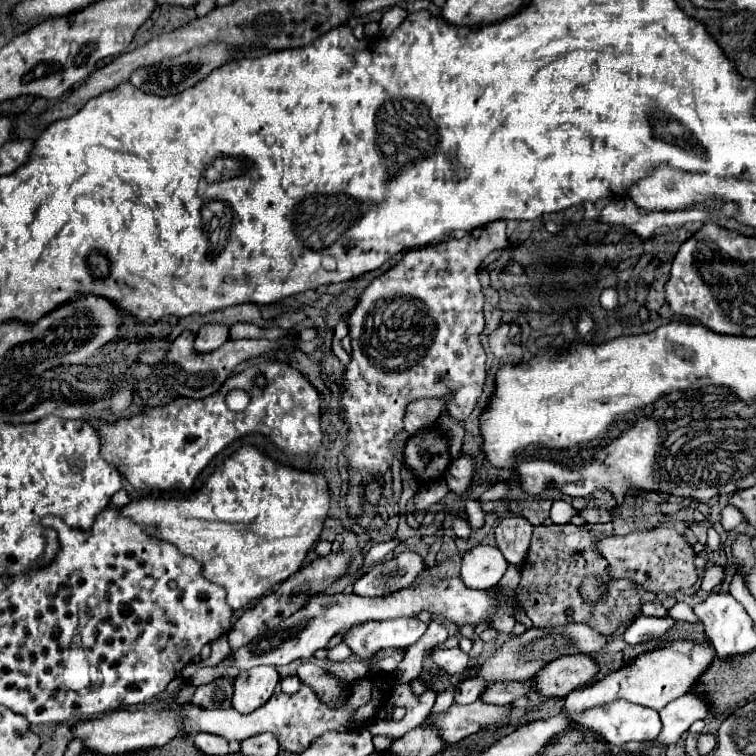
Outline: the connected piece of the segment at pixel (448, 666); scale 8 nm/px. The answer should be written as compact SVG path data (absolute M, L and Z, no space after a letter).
M453 647L453 649L437 649L431 659L445 671L445 673L451 673L451 675L459 675L467 669L467 663L469 663L469 655L465 651L461 651L459 647Z

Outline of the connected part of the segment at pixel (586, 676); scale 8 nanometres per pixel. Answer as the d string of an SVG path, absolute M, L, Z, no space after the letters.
M563 655L553 659L549 665L545 665L535 677L537 677L537 693L545 695L545 697L567 697L571 691L581 689L585 685L589 685L595 675L599 673L599 663L589 657L589 655Z

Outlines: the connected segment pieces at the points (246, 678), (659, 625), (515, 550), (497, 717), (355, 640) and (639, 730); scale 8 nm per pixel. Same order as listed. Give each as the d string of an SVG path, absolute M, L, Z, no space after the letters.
M253 667L241 671L233 681L233 709L239 713L253 713L269 701L279 683L279 673L275 667Z
M639 615L637 619L633 619L633 623L623 631L623 641L627 641L629 645L637 645L645 639L651 637L661 637L667 633L667 629L673 627L673 619L665 617L665 619L657 619L657 617L645 617Z
M503 517L495 527L497 547L507 563L521 565L527 557L533 525L525 517Z
M475 701L471 705L453 705L439 717L429 715L427 721L441 729L447 743L457 743L485 727L499 727L511 711L513 705L489 705L485 701Z
M417 617L371 621L351 629L351 633L345 637L345 643L353 649L355 655L365 659L385 647L411 647L421 639L425 629L427 625Z
M613 701L609 705L587 709L585 713L581 713L573 719L581 727L597 733L599 737L603 737L605 741L609 741L611 745L617 745L617 747L623 747L623 745L629 745L629 743L651 743L661 733L659 713L649 709L649 707L643 707L643 705L633 705L629 701Z

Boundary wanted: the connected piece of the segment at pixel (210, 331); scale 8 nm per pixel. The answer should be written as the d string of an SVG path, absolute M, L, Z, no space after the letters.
M219 323L203 325L203 327L199 329L199 333L197 333L195 349L197 349L199 353L215 351L215 349L219 349L227 339L229 339L229 327L227 327L227 325L219 325Z

